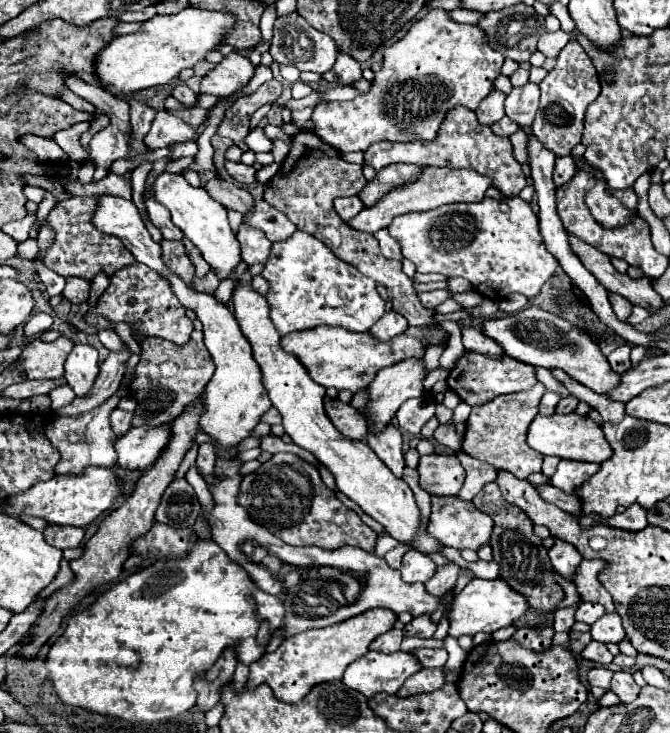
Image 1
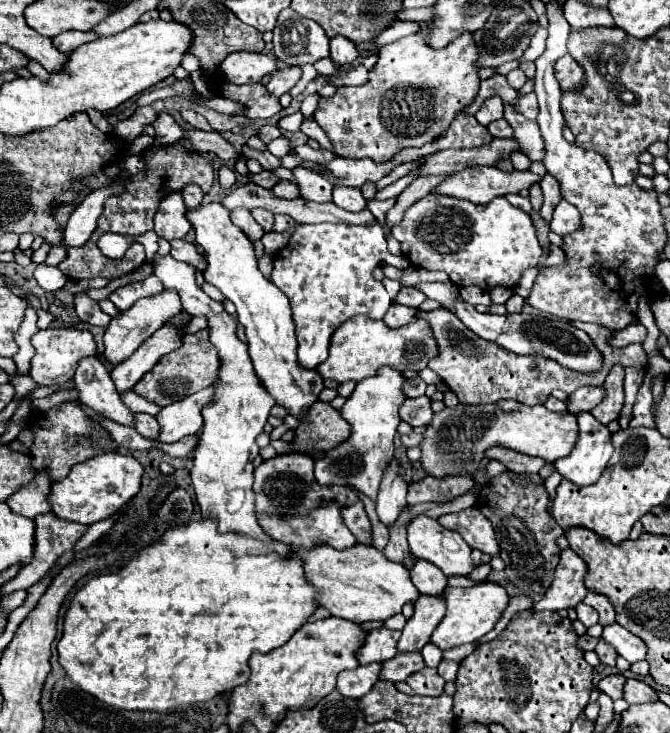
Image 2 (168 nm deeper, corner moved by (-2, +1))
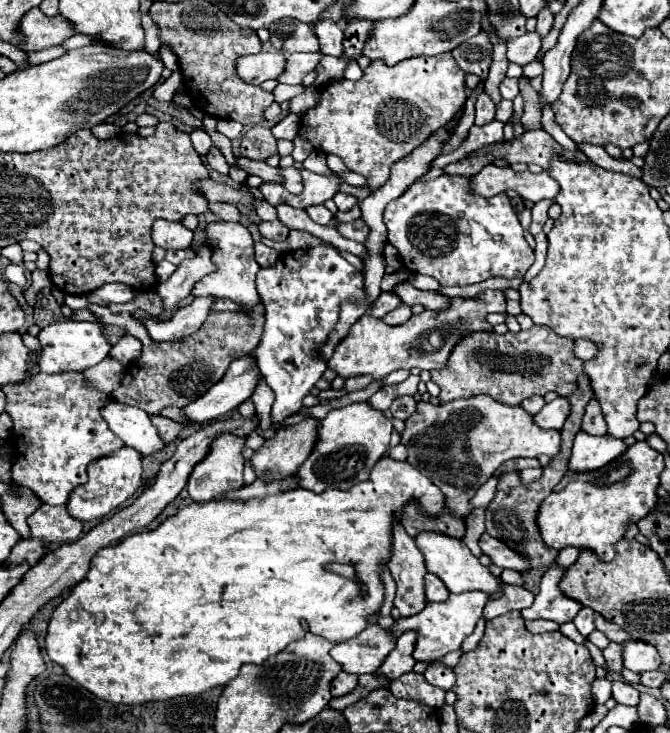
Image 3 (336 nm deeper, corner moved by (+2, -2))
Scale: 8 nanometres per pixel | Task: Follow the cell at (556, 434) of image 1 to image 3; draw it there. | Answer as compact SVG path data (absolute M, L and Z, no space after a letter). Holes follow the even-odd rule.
M490 396L454 400L442 406L418 402L416 414L406 420L406 428L400 432L400 442L408 450L406 460L432 478L446 494L446 506L452 510L452 516L460 520L470 516L470 500L498 466L514 458L538 458L540 454L552 458L560 452L558 430L540 430L520 406L504 406Z

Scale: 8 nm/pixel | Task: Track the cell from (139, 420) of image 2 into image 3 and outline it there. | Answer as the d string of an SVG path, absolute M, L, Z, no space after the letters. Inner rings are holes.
M152 416L152 422L160 430L160 434L164 436L166 442L174 442L180 436L182 428L184 428L182 424L178 424L178 422L170 420L170 418L164 418L164 416Z

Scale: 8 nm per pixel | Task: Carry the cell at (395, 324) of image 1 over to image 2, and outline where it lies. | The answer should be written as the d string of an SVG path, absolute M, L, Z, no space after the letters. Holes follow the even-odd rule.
M392 303L392 307L388 309L388 313L384 315L384 323L390 327L390 329L398 329L406 323L410 323L414 319L414 313L416 309L412 307L404 307L404 305L398 305L398 303Z

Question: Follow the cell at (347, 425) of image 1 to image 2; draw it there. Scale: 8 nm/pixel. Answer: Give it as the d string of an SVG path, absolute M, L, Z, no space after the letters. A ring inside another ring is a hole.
M316 401L306 417L306 423L298 425L296 429L296 451L304 453L310 449L322 449L328 451L336 445L340 445L348 435L352 433L352 427L348 421L342 419L340 411L336 411L330 403Z

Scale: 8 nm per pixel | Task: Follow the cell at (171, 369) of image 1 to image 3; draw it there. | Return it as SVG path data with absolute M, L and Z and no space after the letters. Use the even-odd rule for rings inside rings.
M90 304L88 310L98 318L100 324L122 326L128 330L128 334L136 336L142 342L144 348L140 360L136 360L132 366L126 366L122 384L112 394L112 398L122 404L138 406L152 416L158 416L168 406L184 408L196 398L204 396L214 382L220 382L232 360L244 356L246 352L254 352L264 326L264 306L258 306L252 318L244 318L244 314L240 312L216 312L210 314L202 328L190 334L190 338L182 338L182 342L154 344L150 340L150 334L130 314L114 314L110 308L98 304Z

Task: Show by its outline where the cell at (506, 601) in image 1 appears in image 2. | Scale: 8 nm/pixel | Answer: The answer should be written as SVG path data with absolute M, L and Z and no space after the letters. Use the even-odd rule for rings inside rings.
M482 581L476 583L468 589L452 589L448 587L444 591L446 597L446 615L444 619L438 623L436 631L432 633L432 643L438 645L440 649L450 649L454 645L464 645L464 643L472 643L478 641L482 635L486 635L488 631L492 631L492 627L500 621L504 609L508 607L508 593L502 585L498 583L490 583L490 581Z

